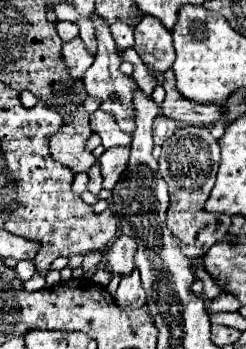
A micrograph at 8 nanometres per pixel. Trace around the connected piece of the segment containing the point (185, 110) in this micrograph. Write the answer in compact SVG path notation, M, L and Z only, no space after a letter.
M168 70L164 72L164 90L166 90L166 100L162 102L162 114L176 120L184 122L188 126L214 126L214 124L226 124L224 118L224 108L216 104L196 104L192 100L186 100L180 96L176 88L176 78L174 72Z

